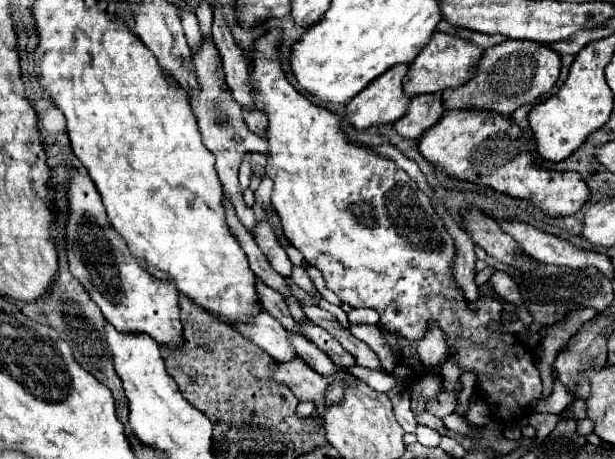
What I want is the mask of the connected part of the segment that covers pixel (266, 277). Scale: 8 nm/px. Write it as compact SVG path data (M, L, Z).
M224 199L224 209L226 209L226 219L228 219L228 225L230 225L230 231L234 233L234 237L238 239L238 243L240 243L242 249L246 251L248 261L250 261L250 269L256 273L256 277L258 277L262 283L266 283L268 287L276 289L276 291L278 291L280 295L284 295L286 299L294 297L294 293L290 291L286 279L284 279L282 275L278 275L278 273L270 267L266 255L260 251L260 247L258 247L256 241L250 237L250 233L246 231L246 227L242 227L242 223L238 223L238 217L234 215L234 207L230 207L228 199Z

